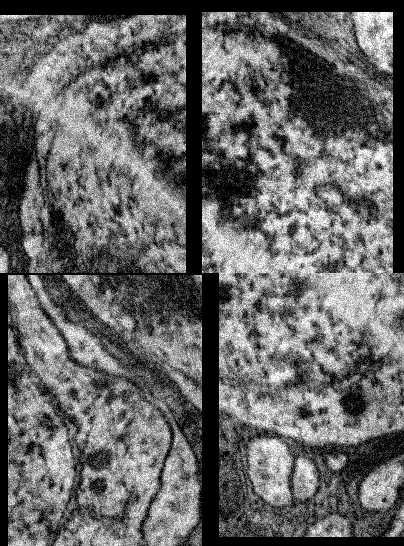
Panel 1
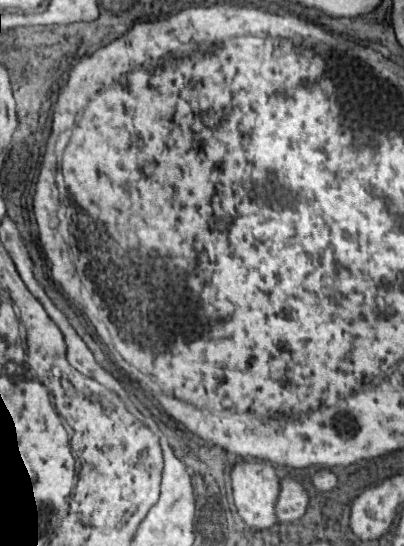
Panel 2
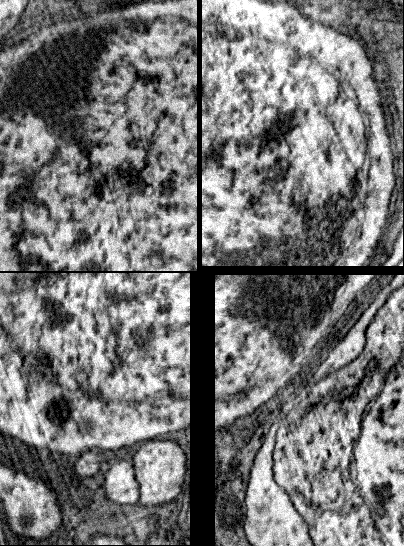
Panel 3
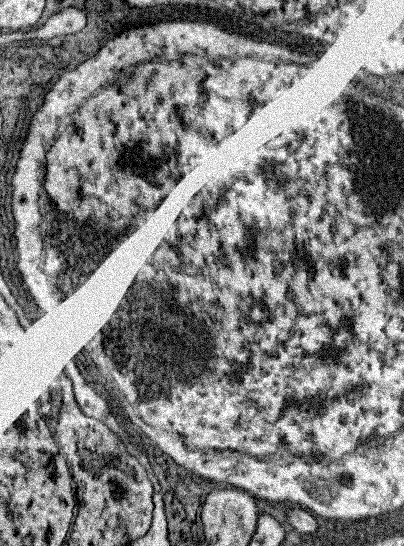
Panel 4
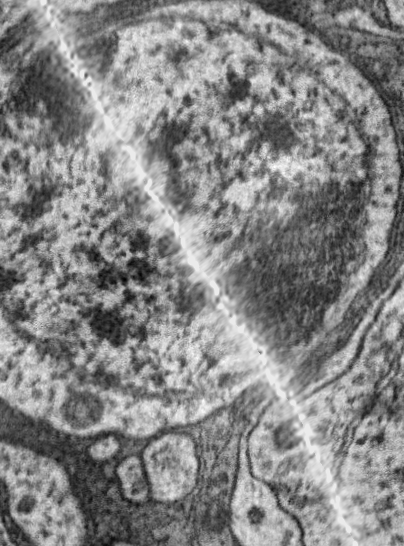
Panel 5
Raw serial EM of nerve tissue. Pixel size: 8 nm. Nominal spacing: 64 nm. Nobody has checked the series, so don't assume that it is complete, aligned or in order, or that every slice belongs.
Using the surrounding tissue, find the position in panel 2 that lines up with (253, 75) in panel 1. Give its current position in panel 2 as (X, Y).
(298, 88)

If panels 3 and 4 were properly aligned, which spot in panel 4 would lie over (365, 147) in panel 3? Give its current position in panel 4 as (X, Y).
(45, 175)

